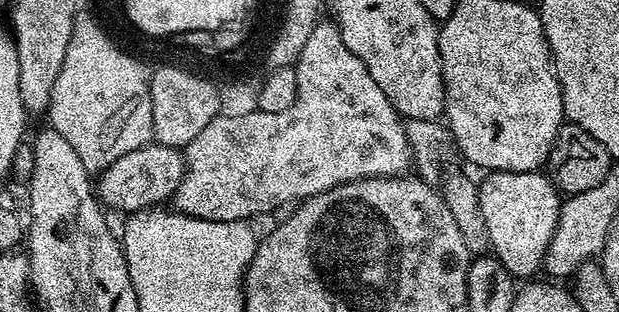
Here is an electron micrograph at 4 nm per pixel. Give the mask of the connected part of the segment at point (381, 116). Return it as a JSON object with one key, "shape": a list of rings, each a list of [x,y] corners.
{"shape":[[[334,21],[318,22],[301,49],[299,60],[293,66],[297,77],[297,97],[293,101],[293,105],[289,105],[289,109],[284,109],[281,113],[265,113],[256,110],[239,117],[219,114],[213,121],[209,121],[209,125],[205,125],[205,129],[201,129],[201,133],[197,133],[197,137],[193,137],[193,141],[189,141],[187,147],[182,148],[183,180],[173,196],[174,210],[178,214],[192,215],[205,221],[251,221],[254,220],[254,215],[263,215],[266,211],[281,206],[282,203],[292,202],[291,204],[294,204],[296,201],[313,197],[317,193],[325,193],[342,183],[358,179],[372,179],[382,175],[406,175],[412,170],[412,147],[407,140],[404,120],[389,101],[389,97],[385,97],[385,93],[381,93],[381,85],[377,85],[377,81],[373,81],[373,77],[369,77],[369,69],[365,69],[361,57],[349,53],[349,45],[345,45],[345,41],[341,41],[338,23]]]}

